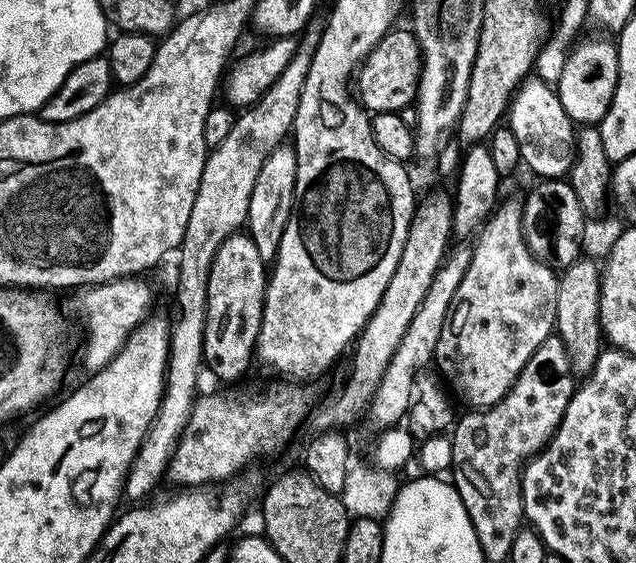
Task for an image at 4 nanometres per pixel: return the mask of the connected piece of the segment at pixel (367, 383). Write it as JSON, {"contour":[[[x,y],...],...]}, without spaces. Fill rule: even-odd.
{"contour":[[[433,190],[425,198],[425,203],[418,205],[413,211],[413,219],[407,232],[407,240],[403,244],[403,256],[399,256],[399,264],[395,268],[395,276],[391,276],[391,281],[387,283],[387,288],[375,308],[375,312],[369,317],[369,323],[361,330],[355,339],[352,347],[353,363],[349,366],[349,375],[345,378],[341,390],[333,394],[321,407],[314,409],[311,414],[311,422],[318,427],[318,431],[324,432],[334,428],[345,428],[349,426],[357,417],[364,415],[369,408],[369,402],[375,396],[375,388],[379,388],[379,380],[383,380],[383,372],[387,372],[387,364],[391,364],[391,356],[395,356],[395,348],[399,348],[399,340],[403,340],[403,332],[407,332],[407,324],[411,324],[415,312],[423,304],[423,296],[427,296],[427,288],[431,288],[431,280],[435,276],[437,269],[441,267],[441,262],[445,259],[447,251],[450,249],[453,232],[453,194],[445,190]]]}

